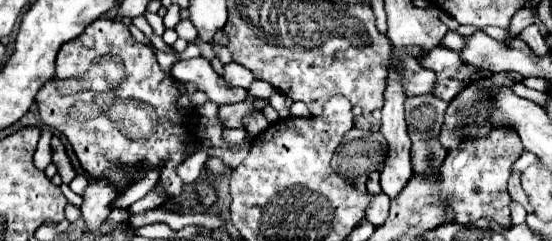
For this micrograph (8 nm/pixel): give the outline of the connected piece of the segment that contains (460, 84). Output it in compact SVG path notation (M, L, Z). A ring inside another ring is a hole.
M435 46L427 56L419 60L425 68L437 70L437 90L433 92L441 100L455 98L463 88L469 86L475 74L487 72L483 68L473 68L463 62L461 54L455 50L449 50L445 46Z

